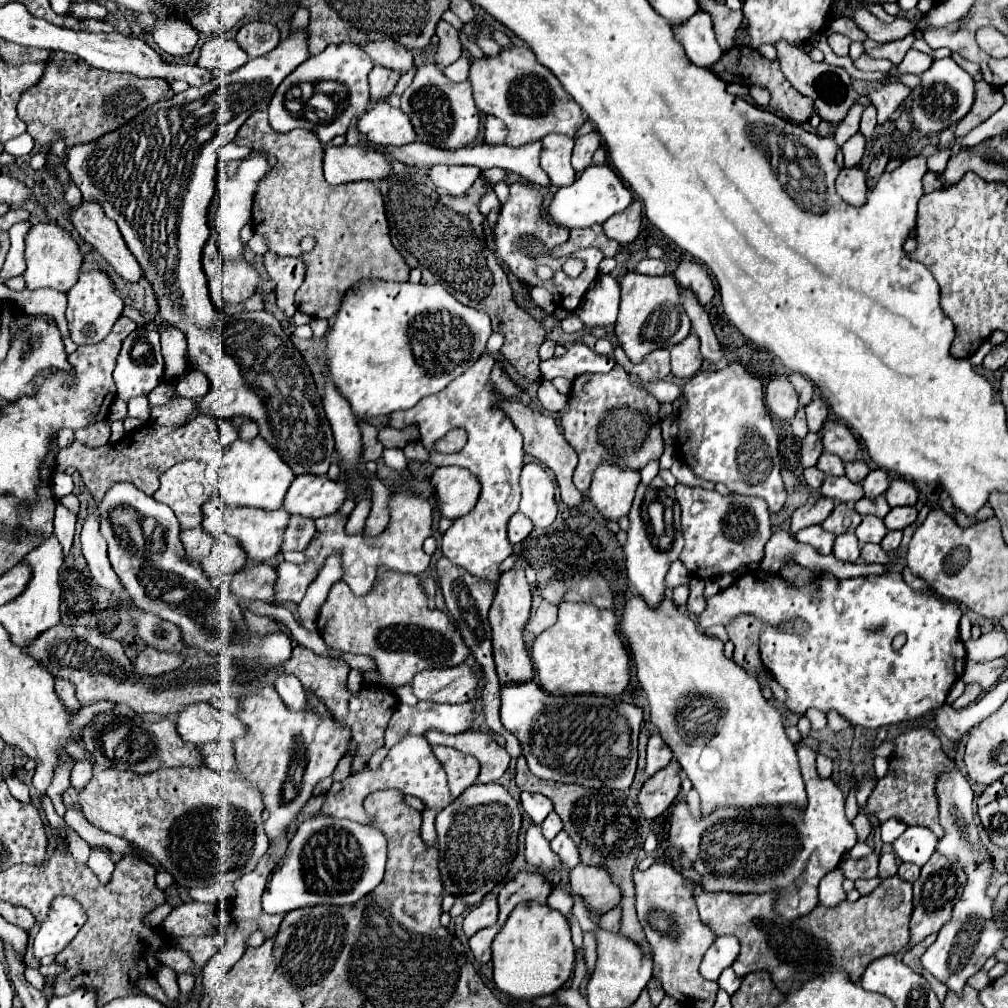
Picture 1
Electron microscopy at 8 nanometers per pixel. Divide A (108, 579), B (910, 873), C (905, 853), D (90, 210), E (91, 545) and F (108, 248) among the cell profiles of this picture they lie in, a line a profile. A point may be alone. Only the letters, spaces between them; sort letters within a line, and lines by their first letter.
A E
B
C
D F

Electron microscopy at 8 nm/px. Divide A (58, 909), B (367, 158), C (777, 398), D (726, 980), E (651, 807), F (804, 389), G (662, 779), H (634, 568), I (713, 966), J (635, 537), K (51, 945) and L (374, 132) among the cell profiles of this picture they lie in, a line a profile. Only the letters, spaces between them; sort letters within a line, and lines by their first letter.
A K
B
C
D
E G
F
H J
I
L

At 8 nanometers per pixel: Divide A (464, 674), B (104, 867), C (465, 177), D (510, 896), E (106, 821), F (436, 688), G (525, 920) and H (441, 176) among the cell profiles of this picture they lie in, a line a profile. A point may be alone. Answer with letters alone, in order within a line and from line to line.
A F
B
C H
D
E
G

